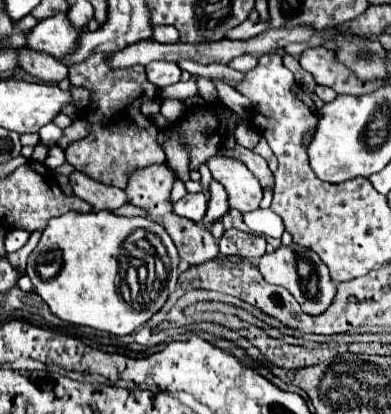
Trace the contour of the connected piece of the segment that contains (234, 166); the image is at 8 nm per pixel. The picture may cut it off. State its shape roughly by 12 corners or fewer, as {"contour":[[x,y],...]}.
{"contour":[[208,158],[212,176],[224,184],[240,212],[260,206],[262,186],[246,164]]}

